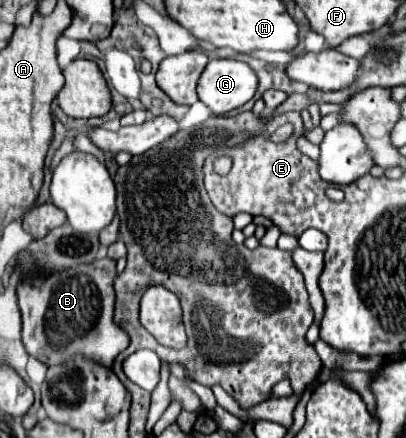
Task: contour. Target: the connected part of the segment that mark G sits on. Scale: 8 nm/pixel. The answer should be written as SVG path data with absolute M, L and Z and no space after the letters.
M213 58L197 84L199 100L217 116L241 108L255 92L257 74L249 64L231 58Z

